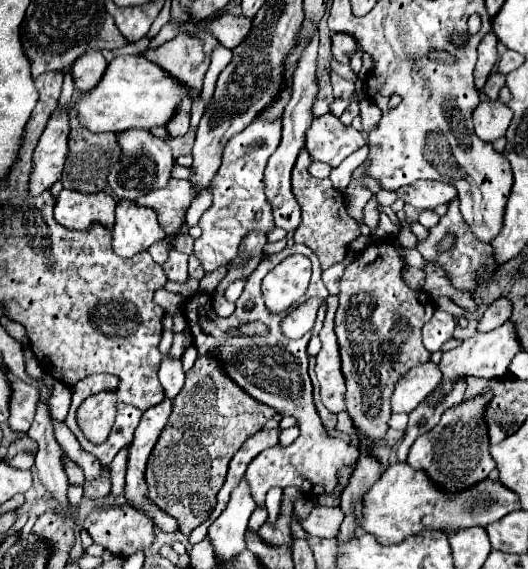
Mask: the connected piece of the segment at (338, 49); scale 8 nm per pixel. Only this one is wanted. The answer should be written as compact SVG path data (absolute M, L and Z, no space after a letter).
M335 33L331 39L331 53L335 57L335 61L339 63L349 63L349 57L355 53L355 41L351 35L345 33Z

